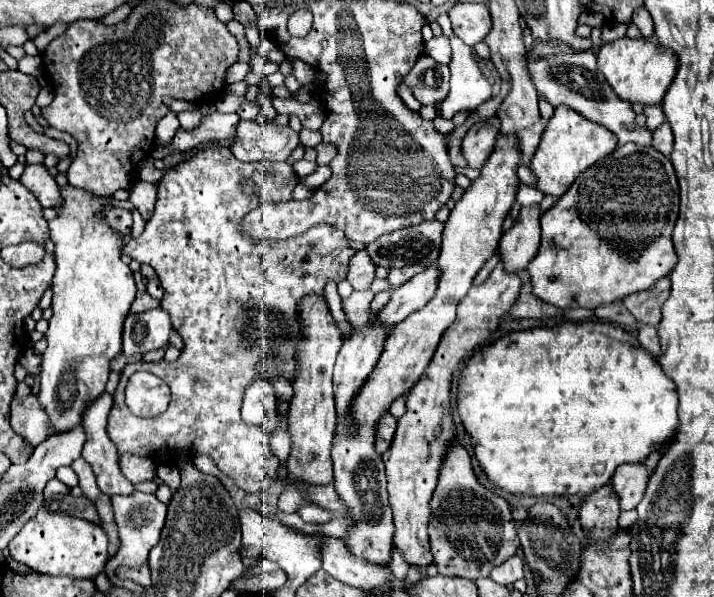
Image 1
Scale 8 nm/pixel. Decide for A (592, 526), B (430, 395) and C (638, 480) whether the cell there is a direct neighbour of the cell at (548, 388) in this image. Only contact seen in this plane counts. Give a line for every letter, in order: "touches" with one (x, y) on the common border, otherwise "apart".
A: touches (596, 490)
B: touches (475, 349)
C: touches (622, 464)

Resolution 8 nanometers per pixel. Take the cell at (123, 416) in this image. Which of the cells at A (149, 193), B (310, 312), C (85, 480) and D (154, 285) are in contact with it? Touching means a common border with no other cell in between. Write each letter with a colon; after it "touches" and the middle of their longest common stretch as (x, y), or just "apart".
A: touches (155, 202)
B: touches (300, 302)
C: apart
D: touches (157, 276)

